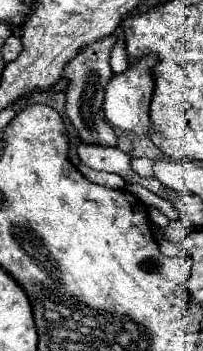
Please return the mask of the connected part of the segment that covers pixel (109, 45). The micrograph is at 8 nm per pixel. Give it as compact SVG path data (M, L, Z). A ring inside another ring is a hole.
M115 35L93 43L91 47L85 47L75 61L71 61L65 67L65 79L69 79L69 87L67 87L67 105L65 105L65 113L71 119L71 123L77 127L79 131L79 139L83 143L99 143L99 145L117 145L117 137L113 133L113 129L109 127L109 123L103 121L101 117L101 105L103 105L103 95L105 95L105 83L109 81L111 75L111 67L109 67L109 53L115 45Z

